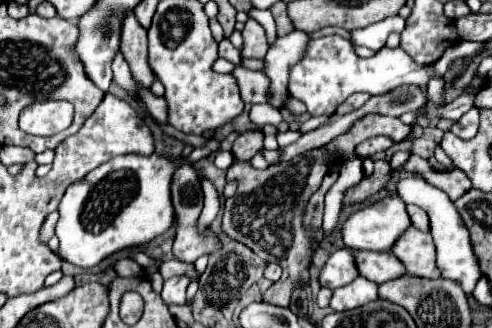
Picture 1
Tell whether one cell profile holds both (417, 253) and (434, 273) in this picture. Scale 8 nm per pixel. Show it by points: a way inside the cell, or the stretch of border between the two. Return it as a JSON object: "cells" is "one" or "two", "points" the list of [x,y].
{"cells":"one","points":[[423,263]]}

